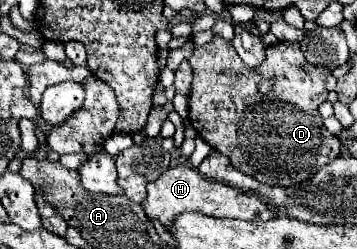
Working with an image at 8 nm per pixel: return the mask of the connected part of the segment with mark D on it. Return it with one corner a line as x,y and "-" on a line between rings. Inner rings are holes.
215,35
207,45
197,47
193,51
189,63
193,67
193,83
189,95
189,123
215,151
227,155
235,169
267,185
291,187
301,181
307,181
309,177
315,175
315,171
319,171
329,161
339,157
341,147
339,139
329,131
323,131
323,119
321,115
317,115
317,107
323,101
327,101
325,81
331,75
331,71
327,67
315,67
307,63
299,49
299,43
279,41
267,47
267,59
259,67
247,67
239,59
239,55
235,55
231,41
-
265,77
277,77
277,87
269,95
271,99
261,99
257,91
257,83

